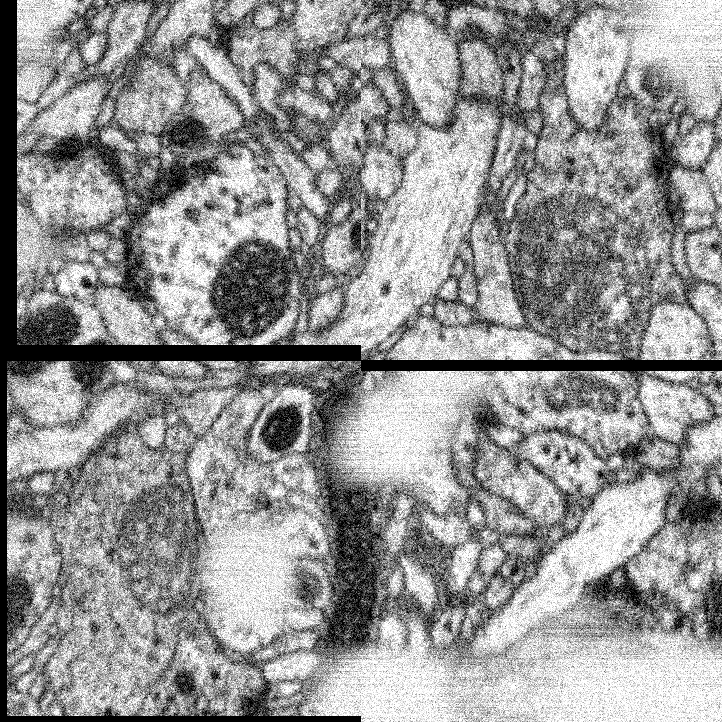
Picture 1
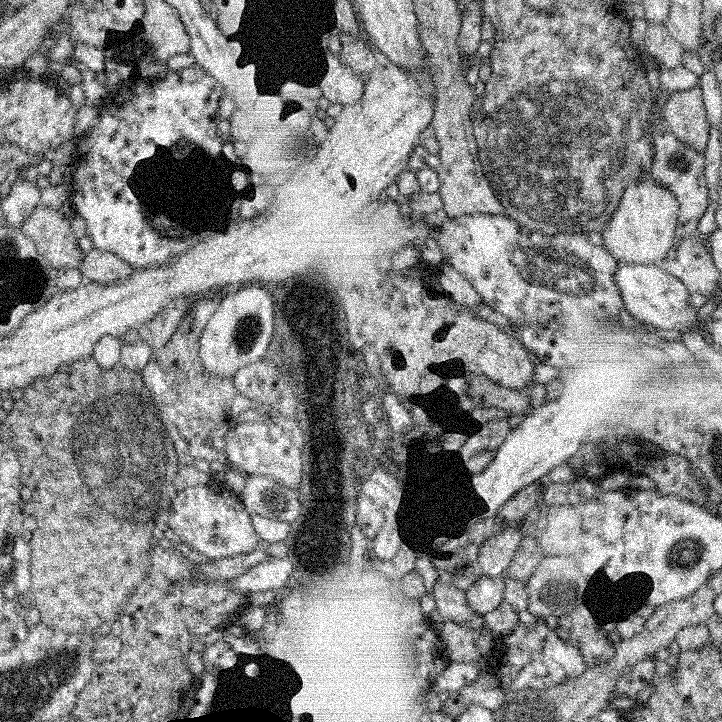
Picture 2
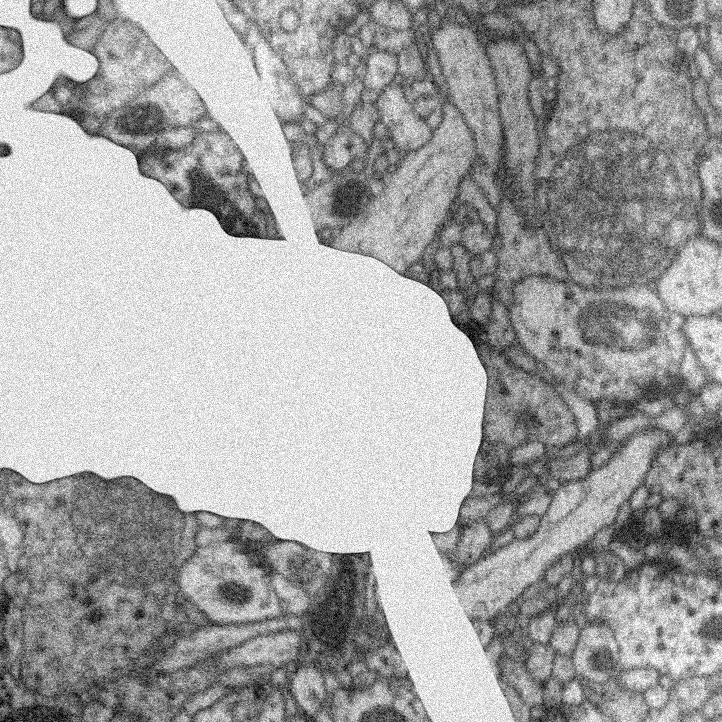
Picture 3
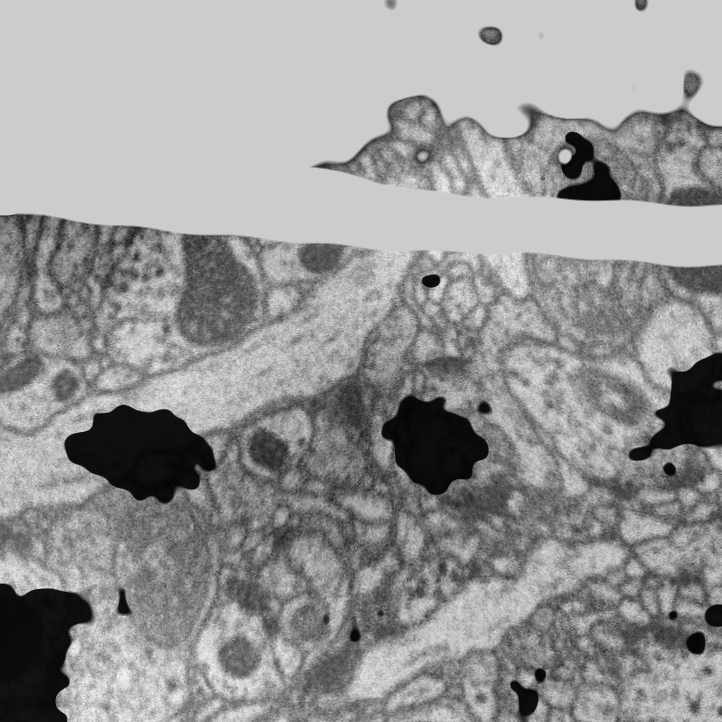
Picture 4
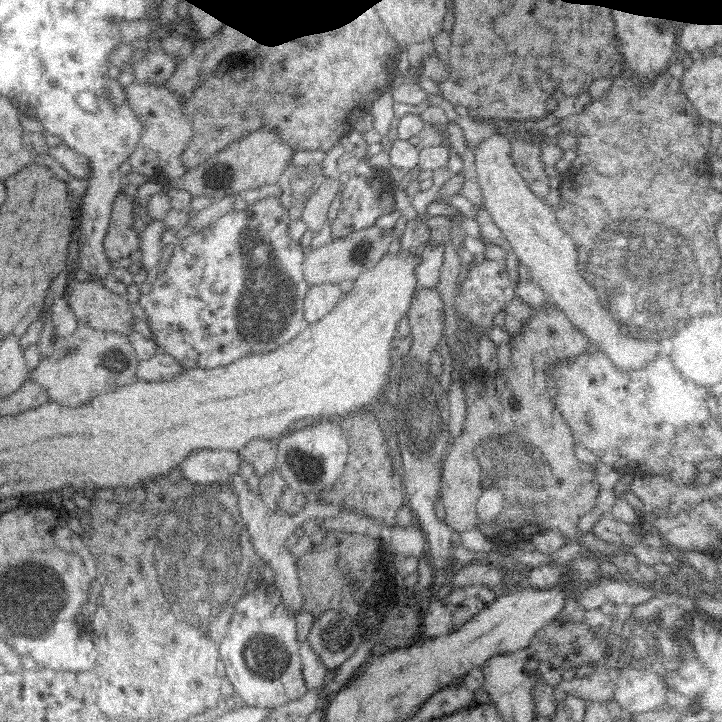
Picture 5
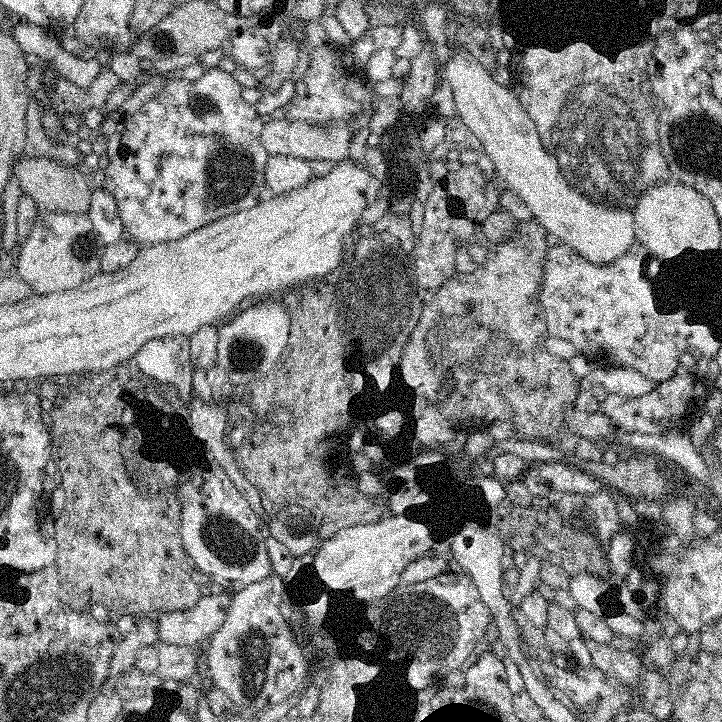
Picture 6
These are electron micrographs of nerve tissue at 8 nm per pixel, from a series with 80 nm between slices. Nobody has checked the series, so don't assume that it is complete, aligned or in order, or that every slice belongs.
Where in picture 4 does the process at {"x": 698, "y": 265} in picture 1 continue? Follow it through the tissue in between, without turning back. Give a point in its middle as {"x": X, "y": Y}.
{"x": 718, "y": 165}

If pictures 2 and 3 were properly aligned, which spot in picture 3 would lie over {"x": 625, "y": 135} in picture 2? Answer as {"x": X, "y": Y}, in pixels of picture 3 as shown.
{"x": 685, "y": 189}

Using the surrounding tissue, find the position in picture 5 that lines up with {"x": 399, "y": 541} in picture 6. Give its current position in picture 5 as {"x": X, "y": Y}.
{"x": 429, "y": 668}

